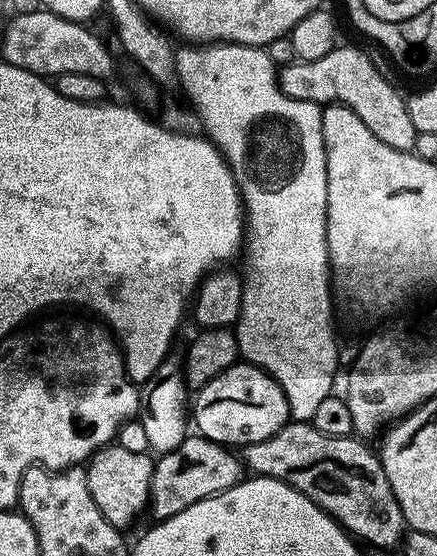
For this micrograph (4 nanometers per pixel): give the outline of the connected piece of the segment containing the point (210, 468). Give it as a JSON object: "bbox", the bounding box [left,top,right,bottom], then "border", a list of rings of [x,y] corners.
{"bbox":[149,436,244,520],"border":[[[187,436],[174,451],[161,455],[154,463],[149,513],[154,513],[158,520],[171,518],[200,500],[232,488],[243,478],[244,467],[233,449],[201,436]]]}

